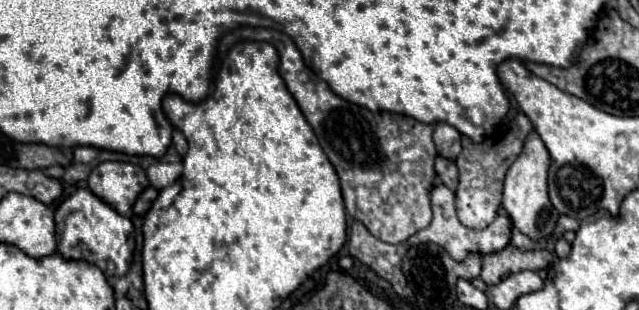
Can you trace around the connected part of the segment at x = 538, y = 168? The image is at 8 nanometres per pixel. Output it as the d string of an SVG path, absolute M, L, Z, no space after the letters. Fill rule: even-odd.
M531 131L525 137L521 155L509 167L509 171L505 175L505 183L503 183L505 211L513 219L513 225L517 229L521 229L525 235L529 235L531 239L549 237L553 233L555 221L559 217L557 209L551 207L551 201L547 195L547 169L549 169L549 151L545 149L545 143L541 141L541 137L535 131ZM547 207L549 207L549 229L547 229L547 223L543 223L543 221L547 221Z

